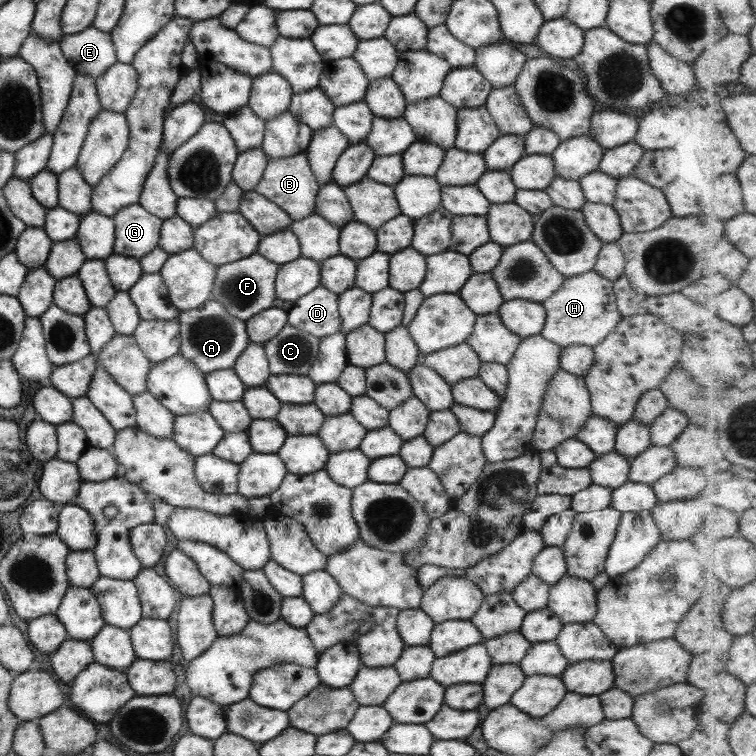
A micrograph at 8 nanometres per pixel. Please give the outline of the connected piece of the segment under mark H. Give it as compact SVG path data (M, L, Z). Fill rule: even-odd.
M593 269L583 274L565 277L559 289L541 301L546 315L541 337L563 348L569 345L595 346L601 342L622 319L617 311L613 284Z

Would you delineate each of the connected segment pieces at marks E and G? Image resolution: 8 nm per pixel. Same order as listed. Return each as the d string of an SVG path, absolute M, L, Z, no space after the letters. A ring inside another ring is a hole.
M92 27L77 34L63 35L58 43L76 74L87 74L96 79L117 62L110 35Z
M138 204L117 210L112 219L113 253L140 259L157 247L162 220L149 214Z

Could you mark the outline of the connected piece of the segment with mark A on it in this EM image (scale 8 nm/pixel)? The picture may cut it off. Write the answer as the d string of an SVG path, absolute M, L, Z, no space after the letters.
M211 298L196 309L180 311L176 320L180 338L178 353L203 375L215 370L232 369L235 359L249 344L245 321L231 316L221 303Z

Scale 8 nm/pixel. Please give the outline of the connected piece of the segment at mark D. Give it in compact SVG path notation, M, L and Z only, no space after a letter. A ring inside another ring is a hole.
M319 285L286 306L287 325L315 338L341 331L338 315L338 294Z

